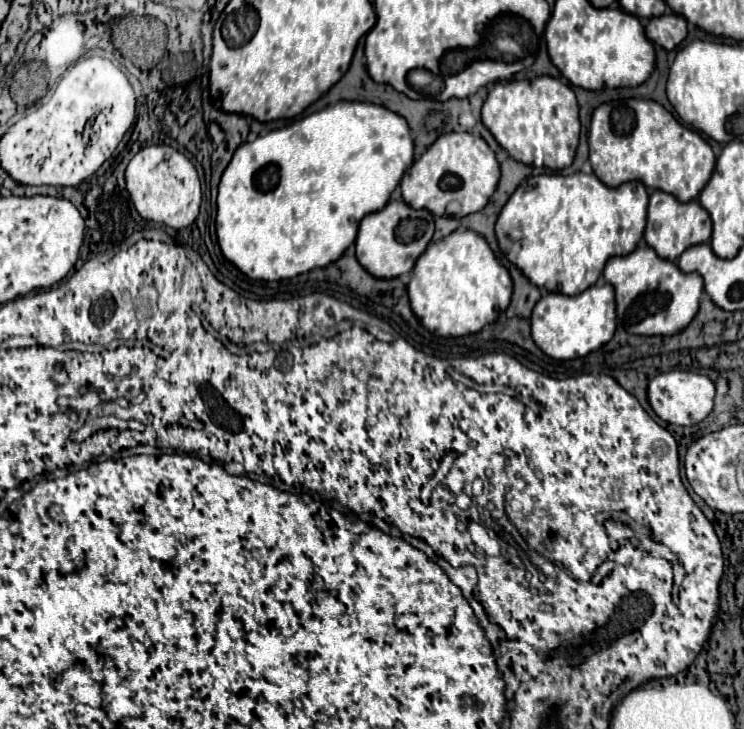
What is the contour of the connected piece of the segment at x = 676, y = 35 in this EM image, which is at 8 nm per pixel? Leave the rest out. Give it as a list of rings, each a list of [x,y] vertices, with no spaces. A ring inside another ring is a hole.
[[[663,14],[651,18],[645,28],[645,34],[651,42],[663,46],[665,50],[673,50],[687,36],[687,20],[677,14]]]

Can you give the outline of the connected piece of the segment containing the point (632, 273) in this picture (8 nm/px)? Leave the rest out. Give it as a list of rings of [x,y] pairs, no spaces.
[[[639,246],[625,258],[611,258],[605,264],[603,278],[615,288],[617,320],[629,334],[675,336],[699,312],[703,278],[697,272],[683,274],[675,262],[659,258],[649,246]]]

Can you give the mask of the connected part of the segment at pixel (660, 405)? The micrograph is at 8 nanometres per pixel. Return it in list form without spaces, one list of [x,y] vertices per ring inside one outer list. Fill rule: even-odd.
[[[681,368],[660,373],[649,382],[651,408],[655,410],[655,414],[661,420],[665,420],[669,424],[677,424],[677,426],[693,426],[693,424],[705,420],[713,412],[715,394],[715,385],[707,376]]]

